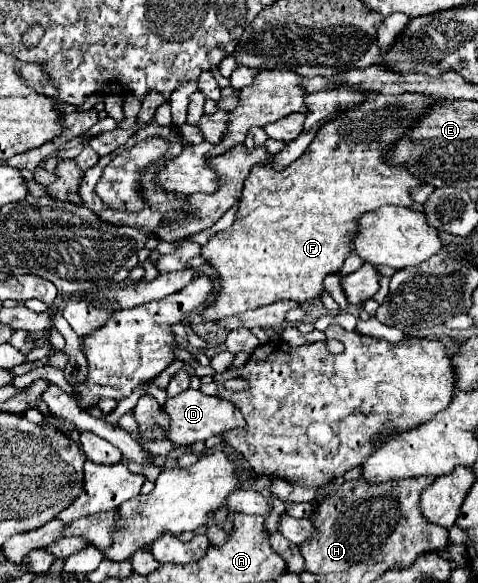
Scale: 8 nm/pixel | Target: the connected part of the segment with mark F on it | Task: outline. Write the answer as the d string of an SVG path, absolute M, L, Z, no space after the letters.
M369 94L367 100L353 108L353 110L347 110L343 112L341 116L337 116L335 120L327 122L315 136L315 140L311 142L311 146L305 150L305 154L301 158L297 158L293 164L289 164L287 168L283 170L273 170L273 168L263 168L263 166L255 166L251 170L251 174L247 176L245 180L245 186L243 186L243 196L239 200L239 208L237 208L237 214L235 214L235 222L227 228L227 230L221 230L217 234L213 234L209 238L207 244L201 246L201 256L217 270L217 276L221 278L221 288L219 288L219 294L215 298L215 302L211 306L207 306L201 316L203 320L217 320L217 318L227 318L227 316L235 316L235 314L241 314L241 312L247 312L247 310L253 310L253 308L259 308L259 306L265 306L265 304L273 304L273 302L279 302L279 300L295 300L295 302L307 302L307 300L313 300L317 298L321 292L323 292L323 278L331 272L337 272L341 270L345 258L349 256L349 252L353 252L353 244L351 244L351 234L357 232L357 218L369 210L377 210L379 206L385 206L385 204L393 204L393 206L411 206L413 200L409 196L409 190L413 186L419 186L423 184L419 178L411 176L405 168L395 168L395 166L387 166L385 164L385 148L391 148L391 144L395 144L403 134L405 130L415 124L415 118L419 118L423 114L423 108L427 108L427 104L433 104L433 98L429 96L423 96L423 94L399 94L399 96L393 96L393 94Z

